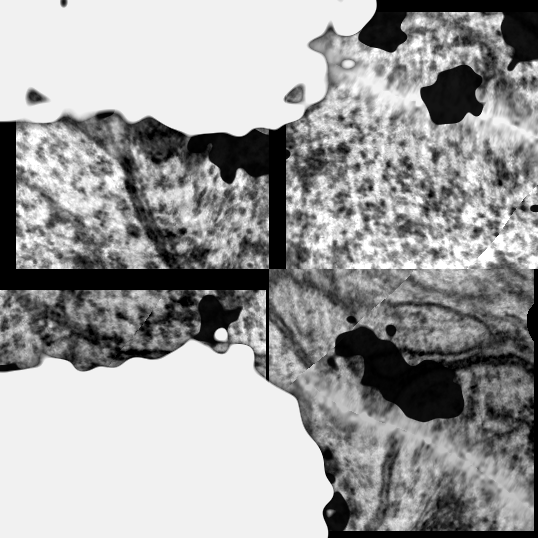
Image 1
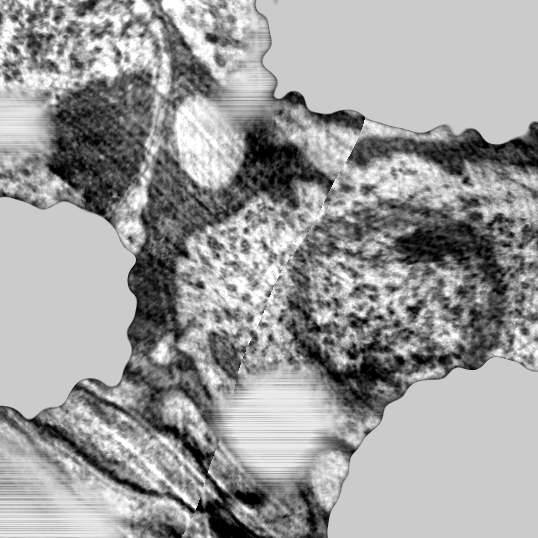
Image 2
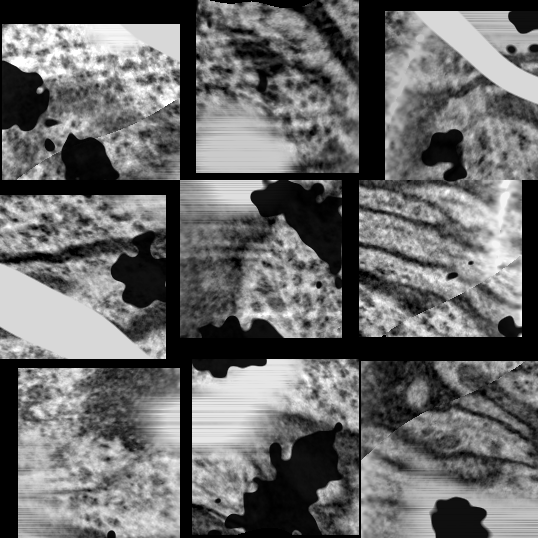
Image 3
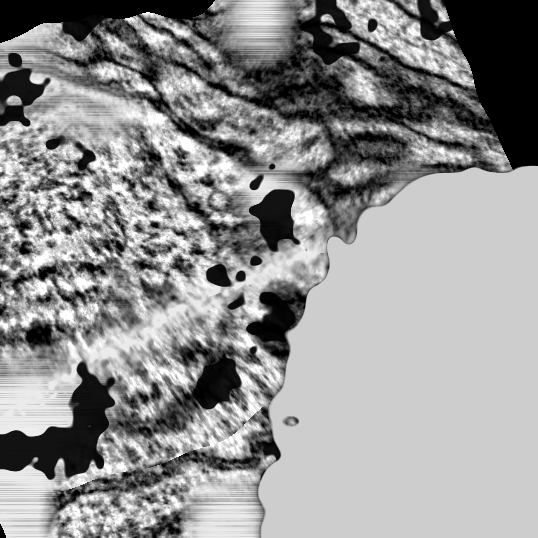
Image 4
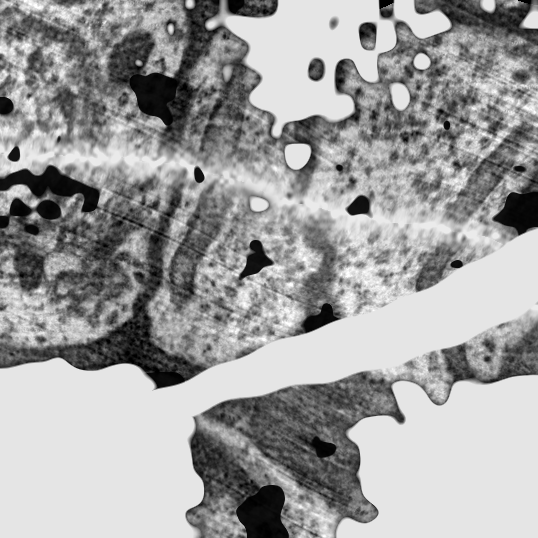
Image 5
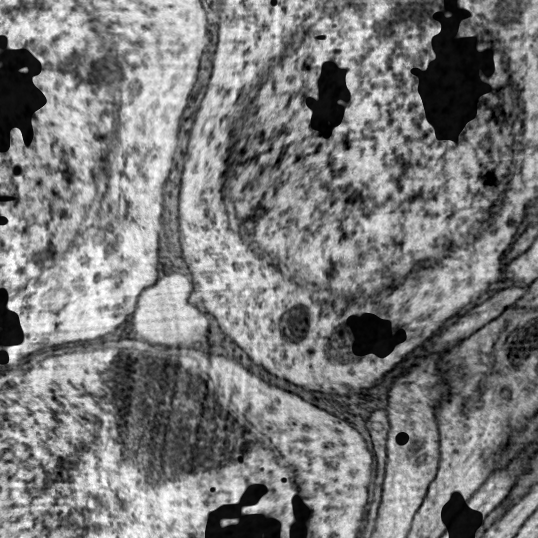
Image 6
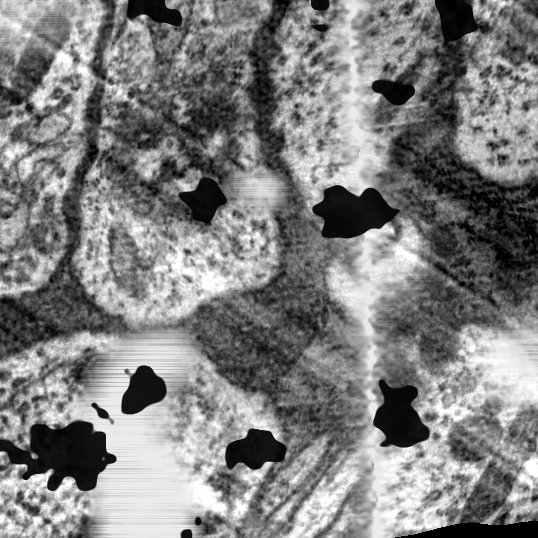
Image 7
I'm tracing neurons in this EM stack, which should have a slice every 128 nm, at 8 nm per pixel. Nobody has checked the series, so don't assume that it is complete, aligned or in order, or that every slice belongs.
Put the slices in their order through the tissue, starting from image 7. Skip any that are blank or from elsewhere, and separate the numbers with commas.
7, 5, 3, 2, 6, 1, 4

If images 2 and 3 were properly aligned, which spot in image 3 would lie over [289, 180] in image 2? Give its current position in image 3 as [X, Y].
[516, 168]

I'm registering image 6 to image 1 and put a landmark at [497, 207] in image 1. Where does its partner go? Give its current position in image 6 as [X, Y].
[343, 234]

